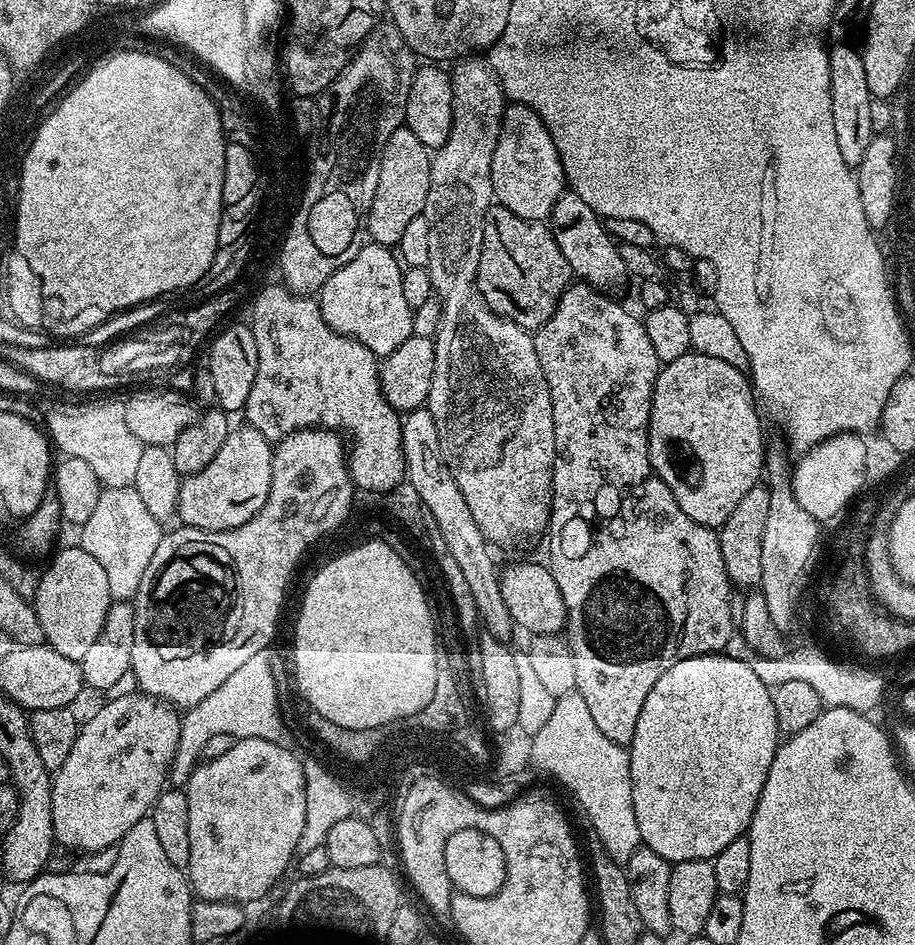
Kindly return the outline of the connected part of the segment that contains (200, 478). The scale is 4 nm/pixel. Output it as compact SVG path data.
M247 426L233 427L201 472L185 475L179 481L176 512L189 528L225 532L242 526L262 510L270 494L273 445L261 432Z

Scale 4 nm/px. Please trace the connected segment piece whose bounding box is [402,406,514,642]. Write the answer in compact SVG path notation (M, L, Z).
M427 406L415 408L402 420L404 426L404 461L406 480L418 490L421 505L432 517L431 523L442 530L442 538L446 538L446 547L450 555L462 566L462 575L470 582L470 591L474 593L476 605L480 610L483 627L487 635L511 641L514 625L512 615L500 597L500 578L496 560L492 557L493 549L490 541L482 534L478 522L474 522L474 514L470 514L470 506L466 506L466 498L462 498L462 490L458 490L458 482L454 482L454 474L450 474L450 466L446 466L446 458L442 454L442 446L438 438L438 426Z

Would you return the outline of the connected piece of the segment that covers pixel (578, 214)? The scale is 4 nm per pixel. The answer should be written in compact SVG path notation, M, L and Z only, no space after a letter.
M566 192L560 196L550 217L550 227L552 236L558 242L558 250L566 254L566 262L570 262L573 273L583 283L605 294L616 294L620 284L630 280L626 262L617 241L608 235L605 221L576 193Z

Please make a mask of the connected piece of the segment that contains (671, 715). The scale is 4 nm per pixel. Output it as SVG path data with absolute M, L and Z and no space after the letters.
M709 654L706 656L691 656L685 660L674 662L658 682L654 682L654 690L646 694L646 702L642 706L642 714L638 714L638 722L634 730L634 738L630 745L630 774L632 775L632 793L634 794L634 816L638 818L638 828L643 847L654 850L669 862L681 860L712 860L730 842L747 833L752 816L763 794L771 766L775 762L776 752L782 743L780 713L773 689L755 672L753 665L746 661L735 661L725 654Z

